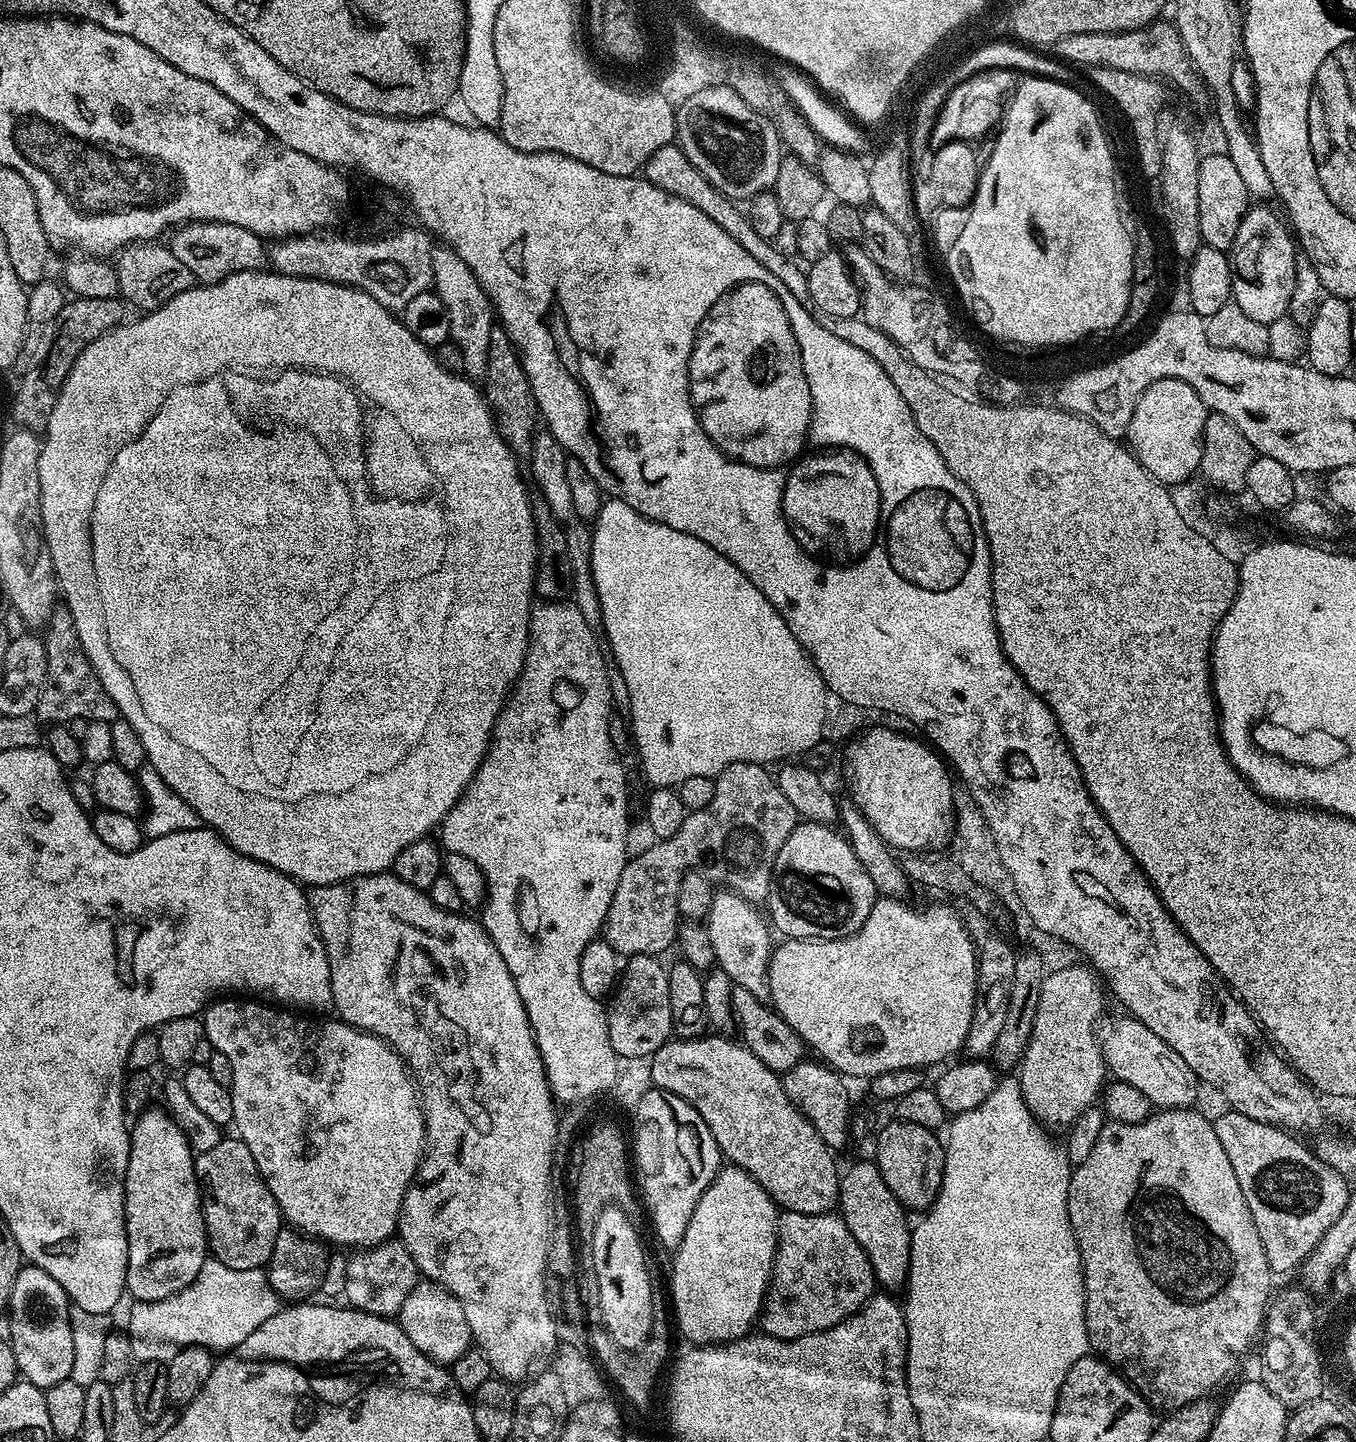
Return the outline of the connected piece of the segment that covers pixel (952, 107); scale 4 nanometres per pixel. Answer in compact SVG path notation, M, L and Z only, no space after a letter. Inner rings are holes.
M995 69L960 83L947 96L939 112L929 147L935 150L952 141L974 142L974 139L986 132L991 133L1003 117L1007 96L1013 91L1015 84L1016 76L1011 69Z

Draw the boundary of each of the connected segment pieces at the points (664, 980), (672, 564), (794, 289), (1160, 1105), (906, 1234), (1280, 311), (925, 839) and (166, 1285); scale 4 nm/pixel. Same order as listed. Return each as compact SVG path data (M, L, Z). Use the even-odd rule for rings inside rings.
M634 955L625 961L624 971L621 972L621 977L612 996L612 999L614 998L612 1006L610 1004L607 1011L610 1044L619 1059L650 1058L673 1035L667 967L662 966L658 961L656 956L648 955Z
M605 499L600 506L600 512L591 521L592 536L592 576L597 590L598 602L601 603L602 636L614 659L614 666L625 678L629 691L629 706L626 709L630 717L630 733L634 739L634 752L640 755L640 768L649 780L652 788L670 788L686 782L686 778L702 778L720 775L724 769L738 762L771 765L771 760L784 762L789 758L800 758L807 754L816 744L824 740L823 718L826 716L826 700L830 695L824 677L816 669L798 638L790 630L790 626L774 610L774 606L738 570L734 562L730 562L718 550L714 550L706 542L686 534L682 530L674 530L657 520L648 520L638 510L626 506L621 500Z
M675 143L662 146L662 150L654 150L654 154L650 154L650 158L643 166L642 176L654 186L666 190L666 194L674 194L678 198L690 202L690 206L698 206L698 210L702 210L702 214L706 214L706 218L714 218L714 222L718 222L718 226L722 226L722 230L726 230L726 234L730 234L730 238L734 238L734 242L738 242L738 246L743 246L750 253L750 258L758 258L758 262L762 262L762 266L766 266L766 270L770 270L770 274L774 274L774 278L778 278L782 282L782 286L786 286L786 290L790 290L790 294L794 294L794 298L805 299L808 290L805 269L803 267L800 269L801 265L795 259L783 256L775 248L773 241L759 235L742 211L741 205L737 201L731 200L726 194L719 192L692 165L690 158L686 158L686 154Z
M1123 1018L1107 1034L1102 1042L1104 1062L1109 1073L1112 1072L1117 1081L1134 1086L1134 1090L1142 1090L1146 1098L1157 1109L1192 1108L1197 1103L1198 1081L1194 1070L1186 1066L1179 1054L1174 1054L1154 1030L1147 1028L1141 1020Z
M871 1159L860 1160L857 1164L850 1165L848 1169L843 1169L840 1178L838 1212L844 1217L850 1234L854 1234L858 1246L864 1248L864 1253L868 1256L868 1261L872 1267L872 1273L876 1276L877 1285L884 1290L903 1289L908 1279L908 1267L910 1266L912 1228L910 1227L910 1220L908 1224L907 1218L904 1217L906 1215L904 1205L898 1202L898 1198L894 1198L890 1186L886 1186L882 1174L876 1169L875 1163Z
M1270 206L1249 207L1238 226L1238 234L1230 249L1232 266L1232 300L1250 314L1254 322L1273 324L1288 312L1296 285L1296 249L1294 233L1285 217Z
M873 726L865 732L868 733L857 742L856 749L852 752L852 761L848 764L848 772L852 775L851 799L893 849L902 848L905 853L939 849L940 843L943 840L945 843L949 839L954 821L952 803L954 780L945 761L923 739L915 740L912 734Z
M149 1107L148 1111L141 1112L135 1117L134 1123L130 1128L132 1141L130 1142L130 1158L126 1166L126 1174L124 1175L124 1217L126 1218L126 1242L128 1243L128 1269L126 1270L126 1292L133 1301L139 1302L158 1302L170 1298L174 1294L178 1294L183 1288L189 1286L198 1278L198 1270L202 1270L205 1260L209 1259L210 1249L208 1246L208 1228L204 1225L204 1204L202 1203L202 1185L196 1179L196 1162L192 1147L188 1145L186 1134L182 1134L179 1126L172 1121L167 1111L161 1110L159 1107Z

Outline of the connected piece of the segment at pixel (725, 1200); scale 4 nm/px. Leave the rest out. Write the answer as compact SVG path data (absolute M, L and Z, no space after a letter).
M735 1166L721 1167L720 1173L710 1182L710 1186L698 1198L698 1206L694 1206L694 1214L690 1214L690 1222L686 1226L686 1234L682 1242L674 1249L676 1256L672 1260L672 1304L676 1307L676 1324L680 1332L696 1346L711 1346L714 1344L729 1344L732 1340L743 1340L757 1327L760 1313L764 1306L764 1298L768 1295L768 1284L772 1281L772 1267L776 1261L776 1217L778 1206L760 1183L746 1170Z

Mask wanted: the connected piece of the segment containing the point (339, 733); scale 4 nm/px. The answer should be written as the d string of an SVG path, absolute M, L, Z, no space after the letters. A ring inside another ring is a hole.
M275 270L231 272L226 278L213 280L211 284L200 284L176 296L169 296L159 306L137 316L140 316L137 320L129 319L111 328L106 334L94 338L94 342L90 342L77 354L64 385L56 394L52 413L48 416L42 432L38 482L44 537L58 577L63 603L72 615L84 656L95 670L106 694L114 702L117 713L126 722L130 722L130 726L134 726L148 755L147 763L150 767L158 770L158 774L162 774L162 782L166 782L166 786L170 786L170 790L174 790L178 798L194 806L201 821L213 832L217 832L221 840L226 841L231 848L262 820L262 786L250 784L250 766L264 742L264 720L280 720L276 736L276 780L272 780L270 867L301 885L317 888L324 888L327 884L341 884L343 880L353 880L356 876L377 876L379 872L388 872L392 863L406 850L406 846L425 839L435 828L437 831L453 806L460 801L465 788L472 783L476 771L488 755L496 719L524 669L530 639L528 627L534 607L538 549L534 500L528 497L528 488L524 485L524 476L520 473L519 462L516 461L519 460L517 453L512 451L512 447L505 442L504 435L497 428L483 391L477 385L475 388L472 385L475 383L467 375L455 376L450 369L443 368L436 361L437 353L418 342L418 338L410 334L403 319L393 309L379 304L370 294L360 288L352 288L349 284L284 276ZM320 368L336 368L336 372L348 372L348 376L352 376L356 384L320 384Z

